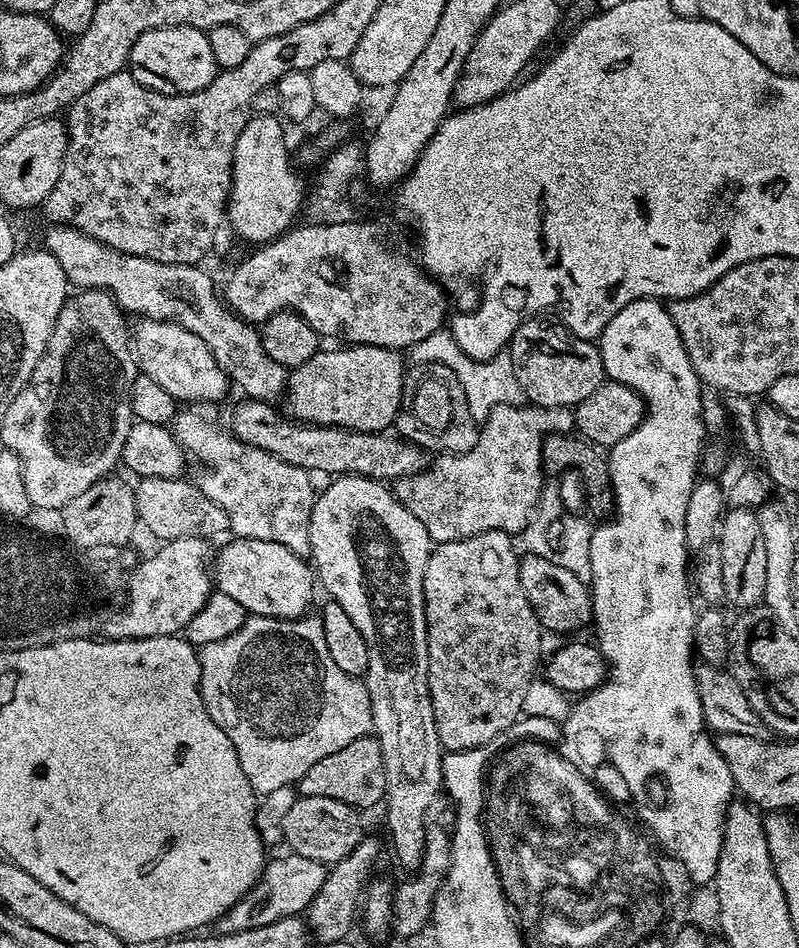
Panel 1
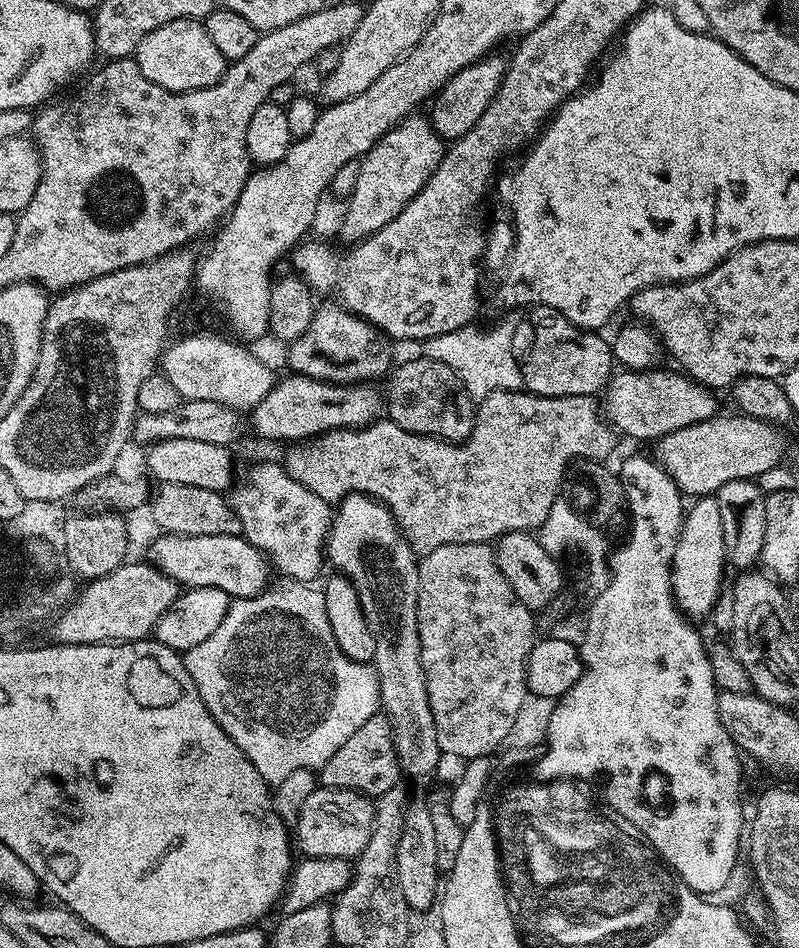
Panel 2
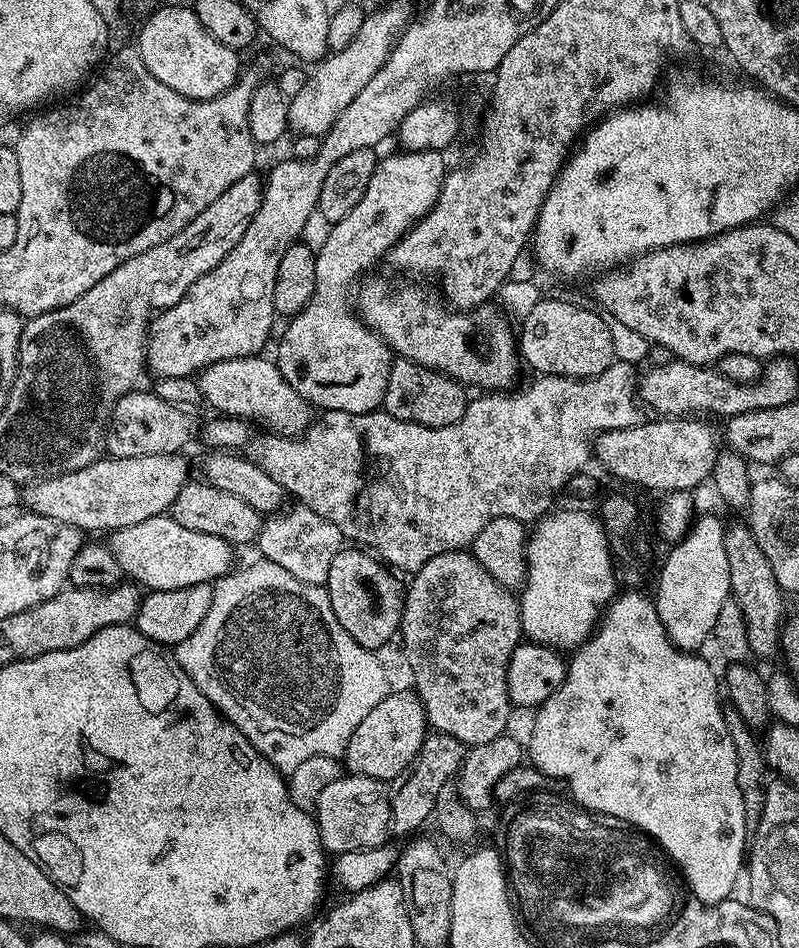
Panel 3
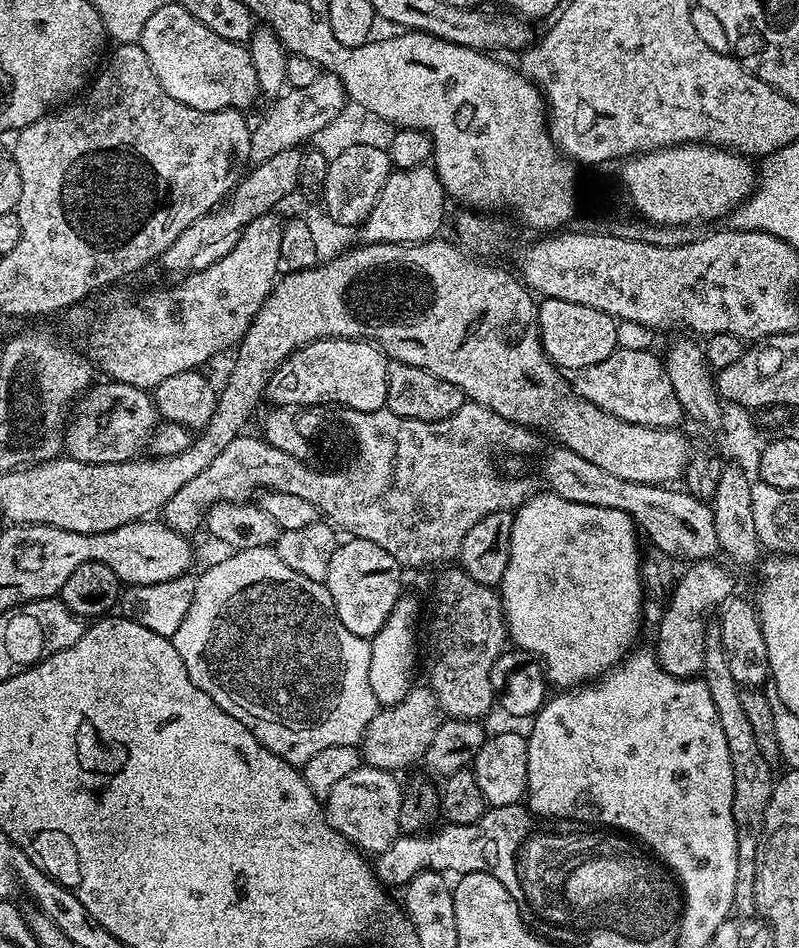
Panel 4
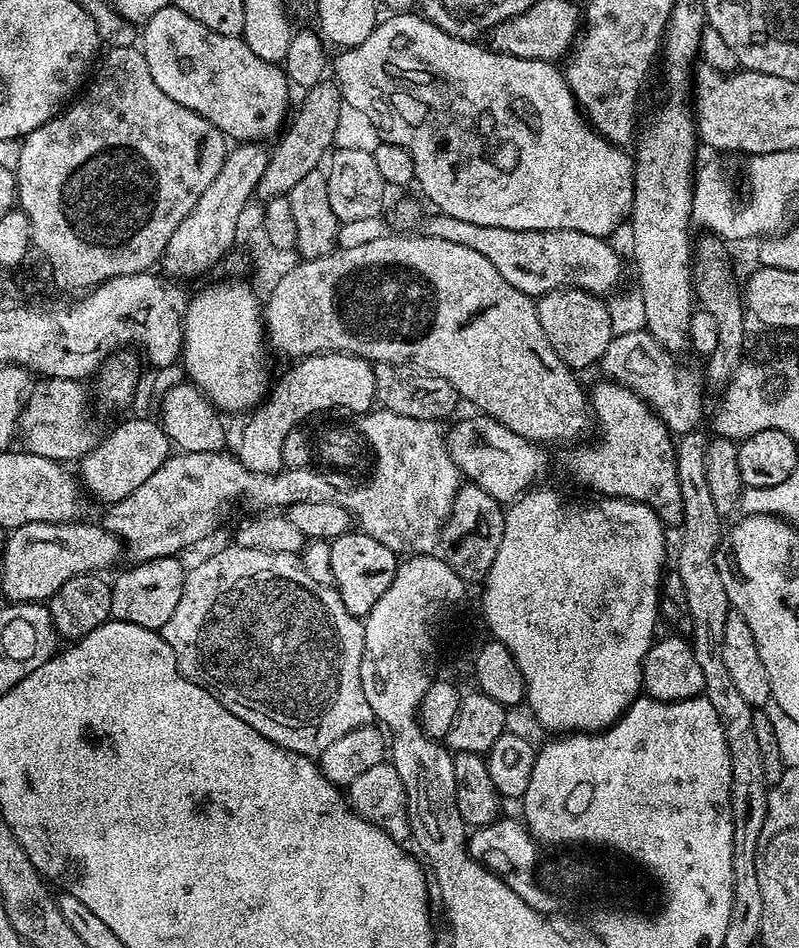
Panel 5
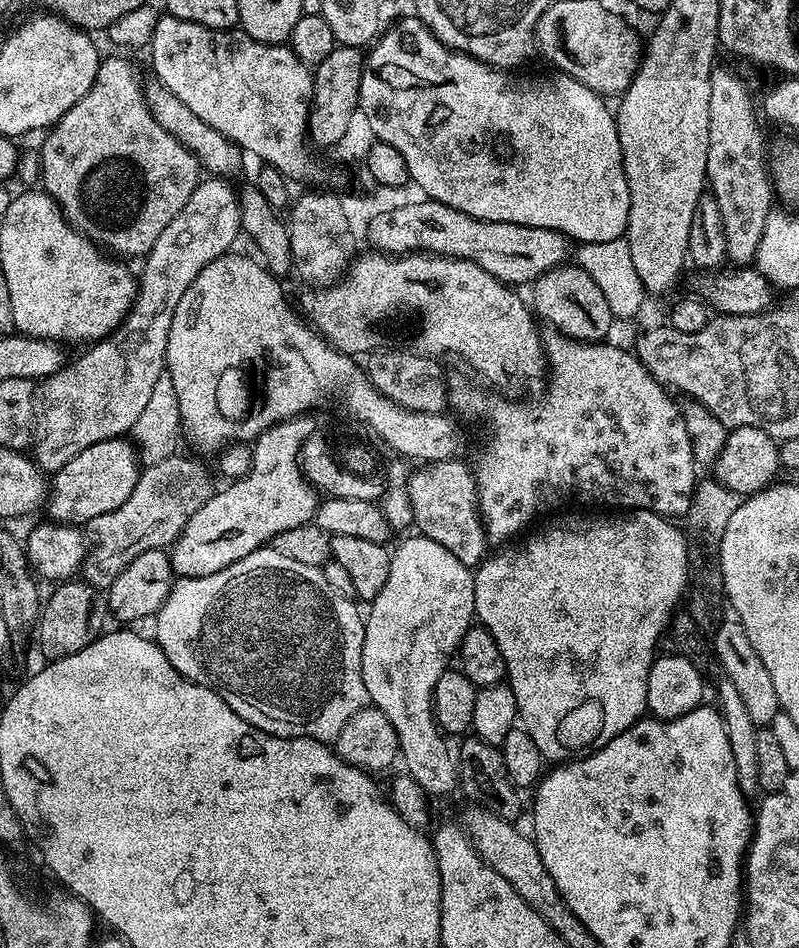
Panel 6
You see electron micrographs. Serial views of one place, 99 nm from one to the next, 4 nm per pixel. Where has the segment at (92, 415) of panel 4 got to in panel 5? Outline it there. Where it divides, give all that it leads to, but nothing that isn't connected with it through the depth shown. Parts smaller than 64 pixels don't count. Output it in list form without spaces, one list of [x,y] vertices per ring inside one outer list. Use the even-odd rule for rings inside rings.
[[[44,378],[27,393],[24,408],[20,411],[18,429],[19,439],[24,439],[23,451],[57,462],[79,462],[91,448],[100,443],[102,432],[96,429],[88,413],[88,396],[84,393],[84,387],[78,380]]]

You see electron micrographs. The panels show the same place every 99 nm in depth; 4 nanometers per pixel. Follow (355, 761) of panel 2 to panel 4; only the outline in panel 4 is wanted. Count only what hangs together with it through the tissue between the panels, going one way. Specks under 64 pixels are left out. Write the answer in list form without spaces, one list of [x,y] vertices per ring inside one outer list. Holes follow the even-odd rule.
[[[412,687],[406,698],[402,698],[397,704],[381,707],[374,718],[370,718],[370,726],[366,726],[364,739],[358,745],[363,763],[369,768],[400,774],[403,768],[410,767],[415,760],[416,763],[423,761],[424,751],[430,746],[434,733],[445,718],[446,713],[431,688]]]

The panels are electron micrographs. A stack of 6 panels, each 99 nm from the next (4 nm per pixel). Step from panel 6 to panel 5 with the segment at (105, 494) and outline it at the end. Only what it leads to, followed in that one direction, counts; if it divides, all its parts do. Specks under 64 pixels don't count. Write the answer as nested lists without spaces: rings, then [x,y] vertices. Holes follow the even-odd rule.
[[[136,416],[133,420],[122,421],[79,460],[78,480],[87,495],[89,492],[104,506],[111,506],[134,494],[134,490],[138,490],[138,486],[142,486],[142,482],[146,482],[146,478],[150,478],[150,474],[154,474],[154,470],[158,470],[158,466],[162,466],[162,462],[166,462],[173,452],[174,445],[162,425],[155,419]]]

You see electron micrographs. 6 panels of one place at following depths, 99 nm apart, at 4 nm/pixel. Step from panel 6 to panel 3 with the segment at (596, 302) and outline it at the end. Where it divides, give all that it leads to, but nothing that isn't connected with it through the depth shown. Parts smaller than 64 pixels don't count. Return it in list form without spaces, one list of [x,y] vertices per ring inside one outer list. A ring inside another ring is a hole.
[[[541,298],[534,310],[522,317],[521,324],[524,325],[518,328],[518,351],[523,363],[527,367],[529,364],[536,374],[569,376],[572,380],[590,380],[593,376],[602,374],[617,359],[616,344],[612,341],[613,325],[599,311],[596,312],[591,312],[580,304],[571,304],[568,300]]]

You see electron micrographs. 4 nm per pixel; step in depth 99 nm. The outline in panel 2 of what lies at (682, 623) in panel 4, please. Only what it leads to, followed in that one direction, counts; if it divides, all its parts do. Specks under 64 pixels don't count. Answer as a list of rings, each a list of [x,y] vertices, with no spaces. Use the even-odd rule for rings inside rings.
[[[715,495],[693,499],[687,505],[684,521],[680,527],[678,546],[672,559],[672,596],[685,617],[707,617],[715,606],[724,580],[724,539],[722,538],[722,518],[718,511]]]

